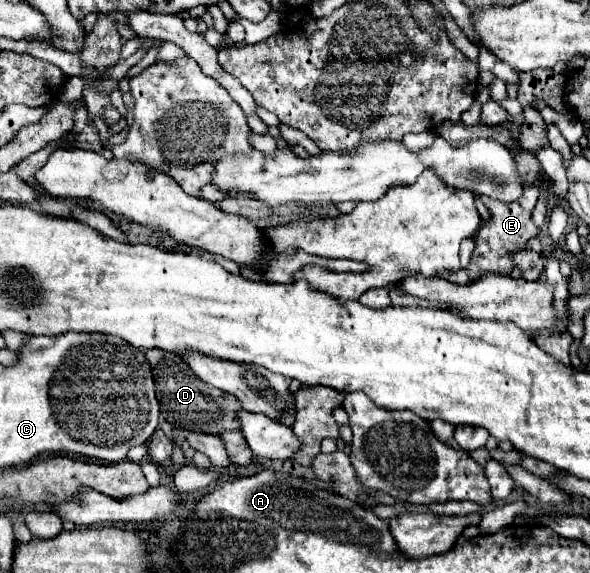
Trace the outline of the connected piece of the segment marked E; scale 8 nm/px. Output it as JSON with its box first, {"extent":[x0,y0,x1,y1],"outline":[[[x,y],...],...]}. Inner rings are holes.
{"extent":[442,186,540,284],"outline":[[[530,186],[530,188],[524,188],[522,198],[512,202],[512,204],[492,200],[488,196],[480,198],[484,202],[484,206],[488,208],[488,212],[490,212],[490,220],[482,222],[482,226],[480,226],[480,230],[476,234],[476,248],[474,248],[472,260],[470,260],[468,268],[460,268],[456,272],[444,272],[442,276],[446,280],[450,280],[450,282],[456,282],[456,284],[468,284],[468,282],[476,280],[478,276],[482,276],[486,272],[510,274],[514,270],[514,266],[516,266],[514,260],[512,260],[512,254],[522,252],[526,248],[526,242],[538,234],[538,228],[532,222],[532,210],[536,206],[538,194],[540,194],[540,190],[536,186]]]}

